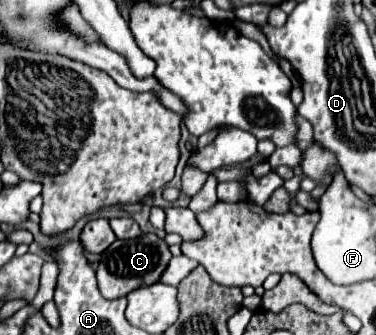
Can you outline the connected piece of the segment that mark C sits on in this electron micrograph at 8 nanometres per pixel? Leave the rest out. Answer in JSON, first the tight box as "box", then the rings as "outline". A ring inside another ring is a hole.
{"box":[97,234,171,298],"outline":[[[141,234],[139,238],[131,238],[131,240],[115,240],[103,254],[97,266],[97,282],[99,282],[99,290],[105,298],[119,298],[129,294],[131,290],[135,290],[133,286],[149,286],[155,284],[161,276],[161,272],[165,270],[167,262],[171,258],[171,252],[165,244],[165,240],[161,240],[155,234]],[[117,278],[119,284],[123,284],[125,288],[117,288]]]}

